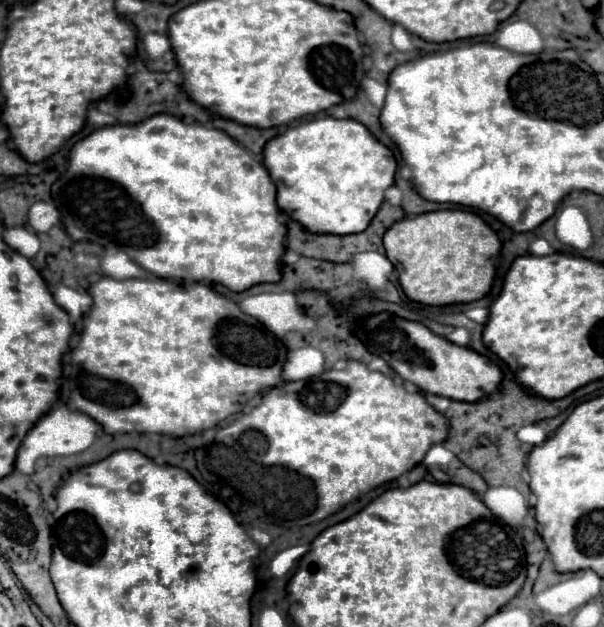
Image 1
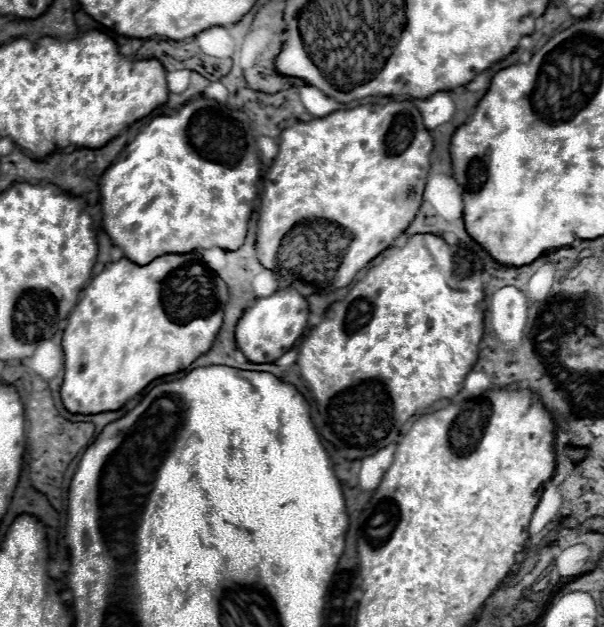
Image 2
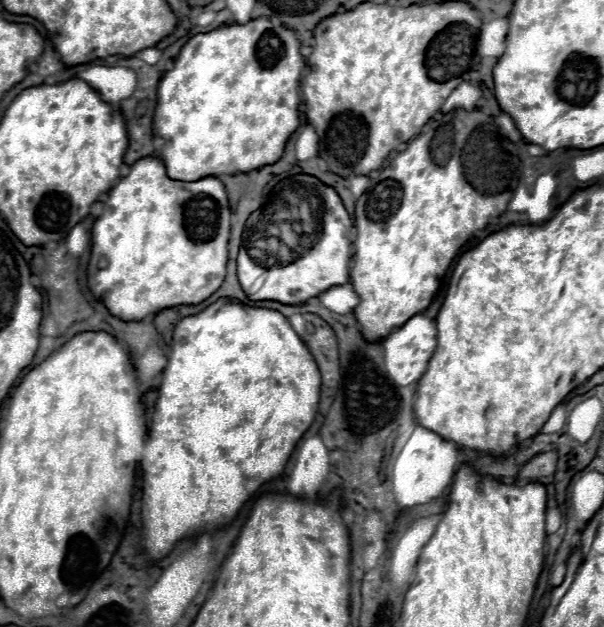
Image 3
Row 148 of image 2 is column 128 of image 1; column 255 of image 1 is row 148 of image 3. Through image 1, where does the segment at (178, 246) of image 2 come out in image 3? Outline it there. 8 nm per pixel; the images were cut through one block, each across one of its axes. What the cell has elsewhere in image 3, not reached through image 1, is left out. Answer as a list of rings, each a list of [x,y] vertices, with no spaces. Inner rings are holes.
[[[256,18],[242,26],[220,26],[188,40],[176,56],[174,68],[158,84],[152,120],[154,136],[164,140],[164,146],[156,154],[164,160],[168,178],[192,182],[206,176],[246,174],[276,164],[284,154],[288,138],[300,126],[298,80],[304,66],[296,32],[274,26],[266,18]]]

